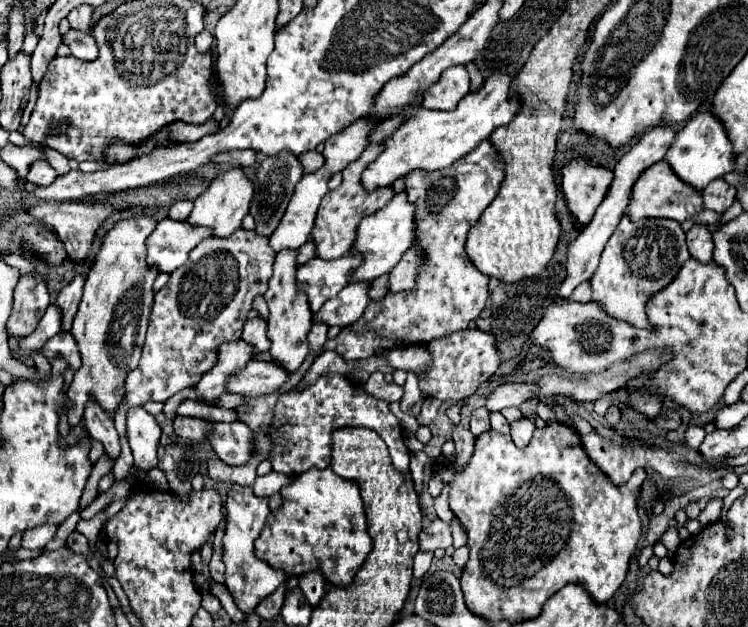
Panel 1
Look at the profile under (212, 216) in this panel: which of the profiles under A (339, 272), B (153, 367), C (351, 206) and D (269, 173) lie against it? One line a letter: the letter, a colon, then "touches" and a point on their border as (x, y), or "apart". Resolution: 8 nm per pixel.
A: apart
B: touches (226, 236)
C: apart
D: touches (252, 197)

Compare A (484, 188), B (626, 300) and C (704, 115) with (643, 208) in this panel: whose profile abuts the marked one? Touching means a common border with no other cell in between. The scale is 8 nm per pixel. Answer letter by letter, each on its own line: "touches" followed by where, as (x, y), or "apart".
A: apart
B: touches (651, 218)
C: touches (680, 177)

